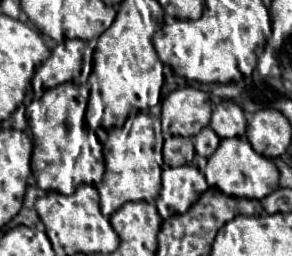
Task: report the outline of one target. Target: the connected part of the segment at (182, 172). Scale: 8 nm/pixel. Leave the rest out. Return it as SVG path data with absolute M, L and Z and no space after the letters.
M193 165L167 167L163 169L161 179L161 199L157 198L156 207L163 220L185 213L209 187L205 175Z

